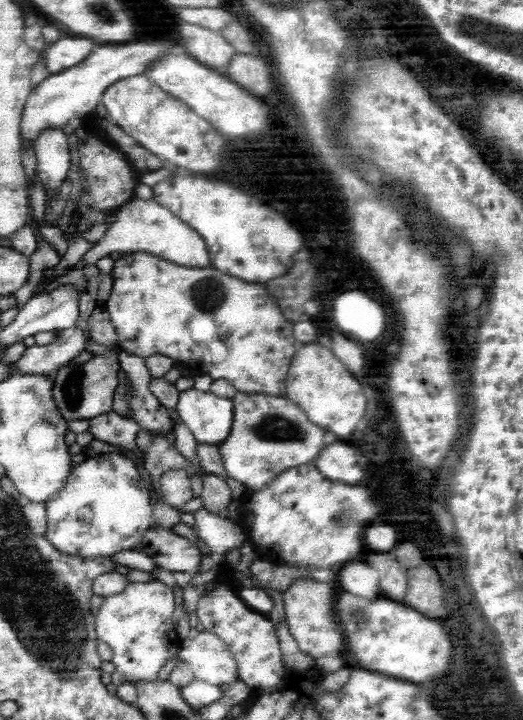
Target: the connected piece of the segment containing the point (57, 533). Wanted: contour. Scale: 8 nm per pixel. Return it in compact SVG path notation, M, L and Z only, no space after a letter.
M108 452L77 460L77 465L60 490L45 504L47 527L43 539L48 539L54 548L68 556L86 560L110 557L122 550L135 550L142 540L142 534L154 524L147 483L141 478L136 462L121 452Z

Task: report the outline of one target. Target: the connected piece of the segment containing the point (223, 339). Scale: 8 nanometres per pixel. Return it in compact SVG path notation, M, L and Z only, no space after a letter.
M147 252L121 253L121 257L114 261L111 270L113 284L108 300L103 303L104 309L108 311L112 324L114 325L116 335L118 335L118 348L131 355L142 357L143 359L153 354L162 354L172 358L176 364L181 363L185 366L186 372L191 375L209 374L213 380L229 380L230 384L236 388L237 392L248 394L263 394L268 396L284 397L286 390L286 377L290 366L290 360L296 352L296 346L300 346L294 336L292 336L293 324L282 316L280 304L262 288L262 284L247 283L236 276L230 276L213 266L208 268L188 268L178 266L168 260L164 260L156 255Z

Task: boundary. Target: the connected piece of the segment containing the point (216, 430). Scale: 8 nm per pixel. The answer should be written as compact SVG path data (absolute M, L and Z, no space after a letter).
M194 387L180 391L176 405L180 421L192 431L199 444L220 446L232 430L233 399Z

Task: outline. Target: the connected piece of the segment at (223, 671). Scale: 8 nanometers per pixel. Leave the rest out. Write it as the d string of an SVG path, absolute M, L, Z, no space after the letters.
M201 630L192 640L181 640L177 647L178 657L192 667L196 679L218 687L239 680L231 651L218 635L208 630Z

